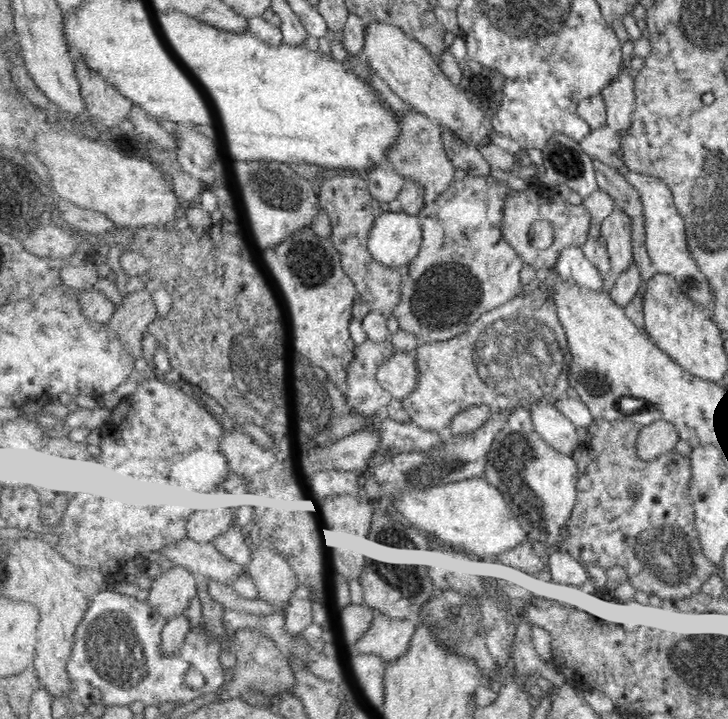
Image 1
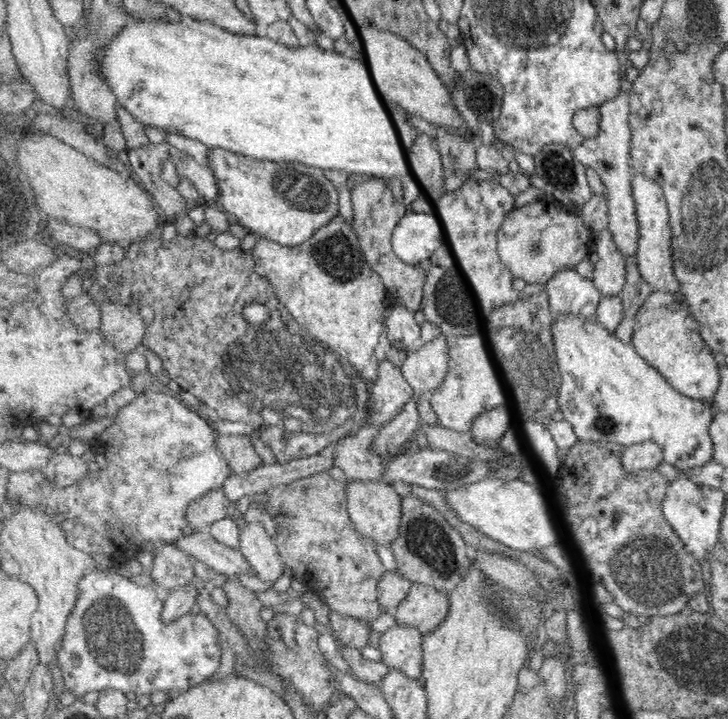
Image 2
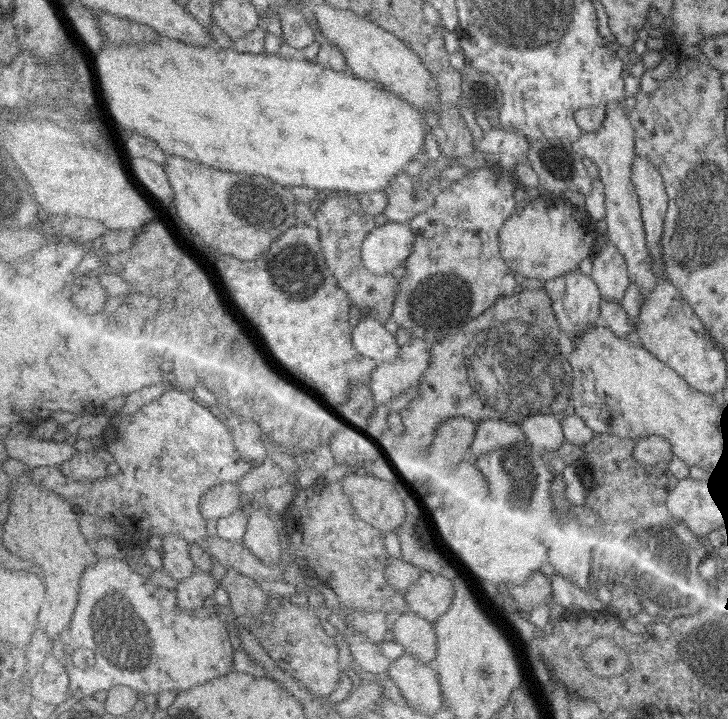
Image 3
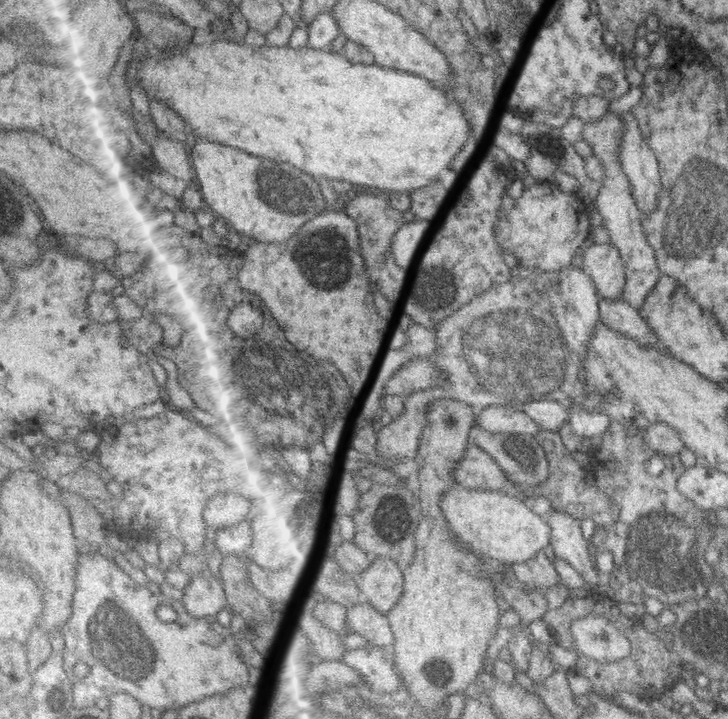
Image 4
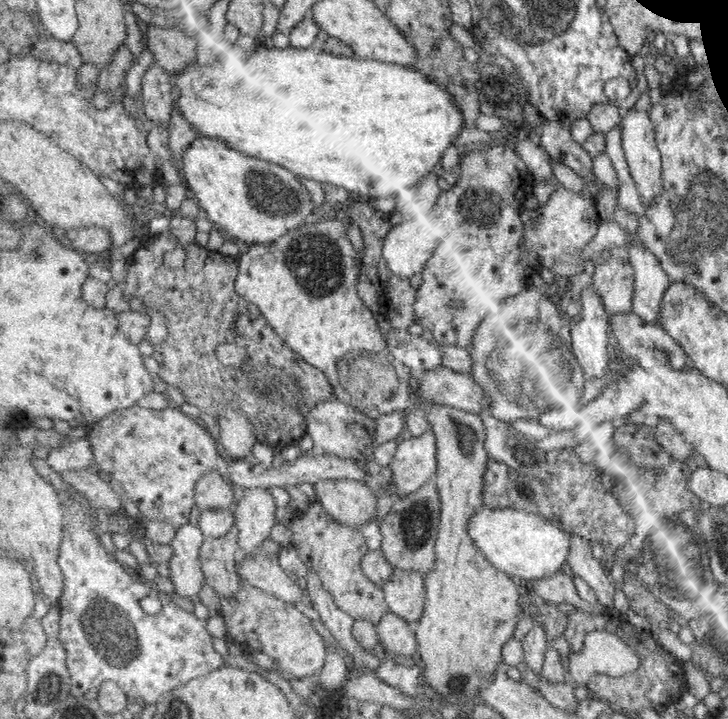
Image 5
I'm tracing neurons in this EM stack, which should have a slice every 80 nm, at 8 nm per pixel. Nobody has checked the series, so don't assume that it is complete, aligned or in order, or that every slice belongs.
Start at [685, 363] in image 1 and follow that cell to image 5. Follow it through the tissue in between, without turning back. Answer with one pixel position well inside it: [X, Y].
[719, 348]

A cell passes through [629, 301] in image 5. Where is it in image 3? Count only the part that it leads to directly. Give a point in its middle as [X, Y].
[611, 270]

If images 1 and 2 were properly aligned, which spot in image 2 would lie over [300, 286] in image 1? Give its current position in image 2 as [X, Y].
[334, 282]

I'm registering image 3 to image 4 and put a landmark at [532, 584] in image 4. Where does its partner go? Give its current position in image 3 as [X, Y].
[531, 611]

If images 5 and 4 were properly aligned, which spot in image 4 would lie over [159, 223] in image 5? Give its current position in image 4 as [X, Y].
[162, 218]

